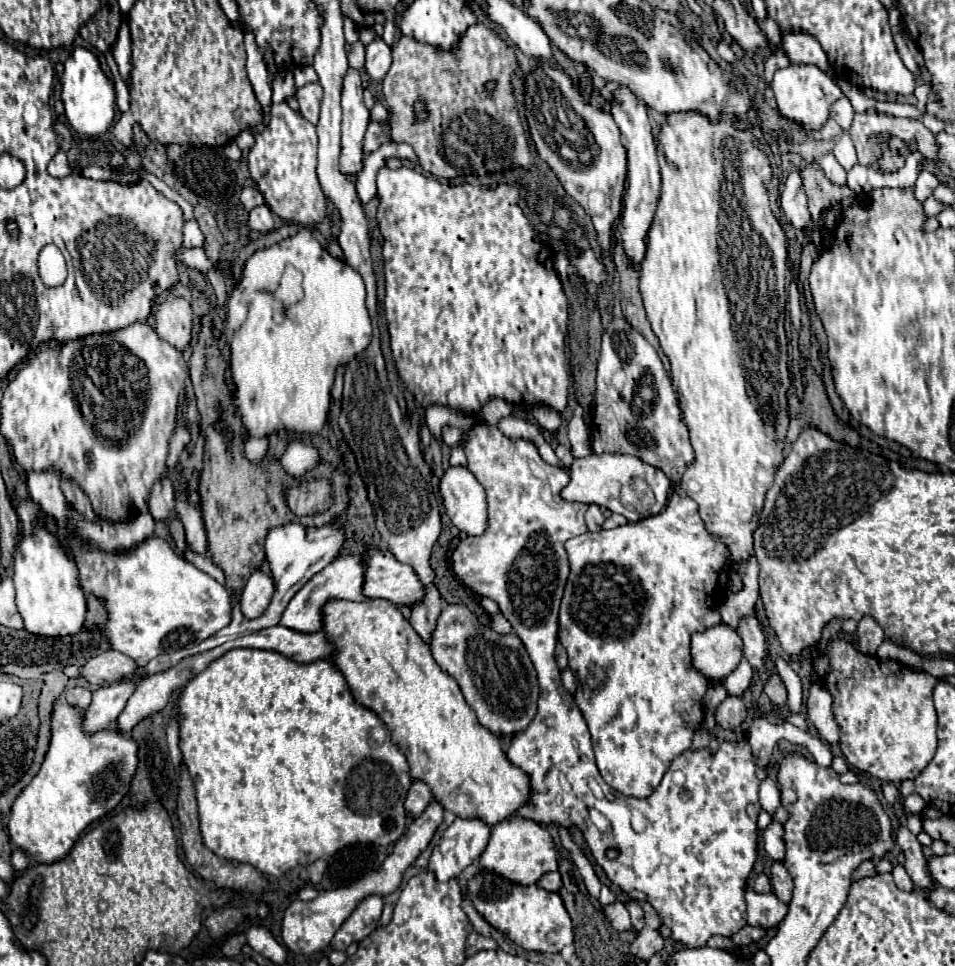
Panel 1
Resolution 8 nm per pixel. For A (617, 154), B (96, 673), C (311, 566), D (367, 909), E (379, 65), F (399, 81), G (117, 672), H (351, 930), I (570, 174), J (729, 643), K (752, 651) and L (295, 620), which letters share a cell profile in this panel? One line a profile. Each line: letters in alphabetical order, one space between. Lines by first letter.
A I
B G
C
D H
E
F
J
K
L

